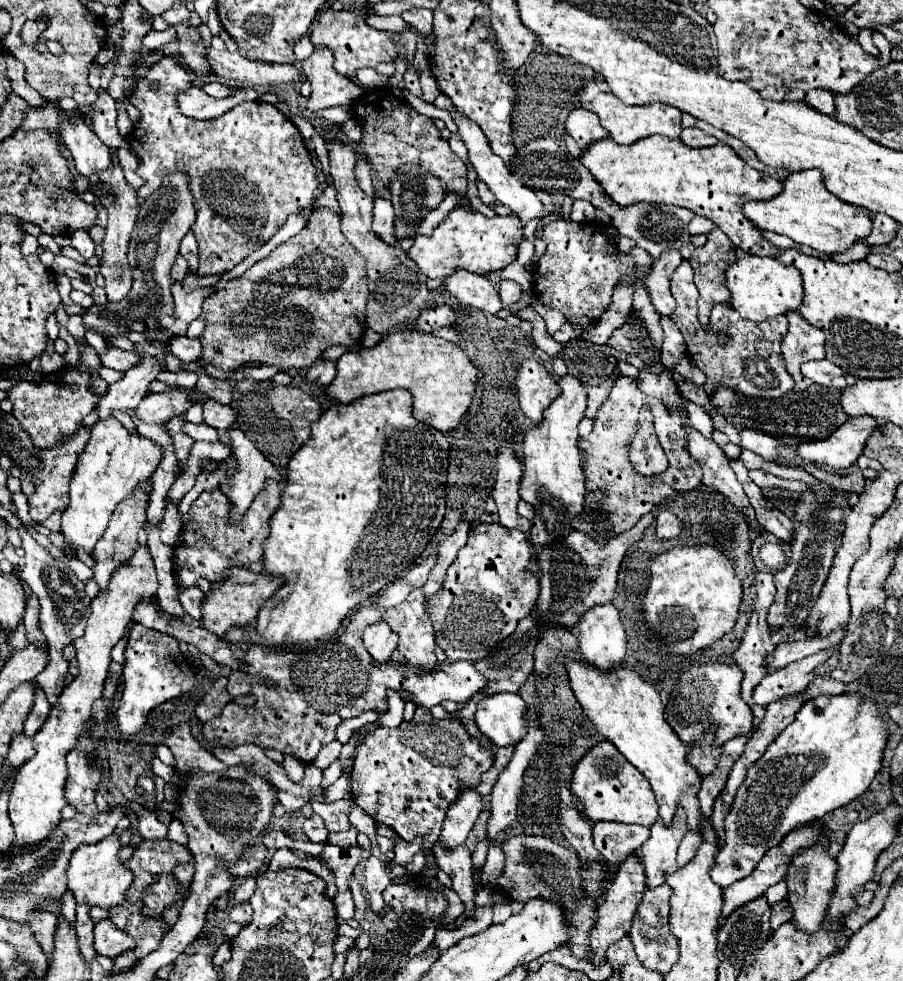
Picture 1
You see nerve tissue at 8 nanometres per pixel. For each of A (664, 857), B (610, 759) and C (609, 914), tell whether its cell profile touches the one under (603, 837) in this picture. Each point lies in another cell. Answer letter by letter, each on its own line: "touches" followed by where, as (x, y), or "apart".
A: touches (646, 840)
B: touches (621, 822)
C: touches (625, 858)

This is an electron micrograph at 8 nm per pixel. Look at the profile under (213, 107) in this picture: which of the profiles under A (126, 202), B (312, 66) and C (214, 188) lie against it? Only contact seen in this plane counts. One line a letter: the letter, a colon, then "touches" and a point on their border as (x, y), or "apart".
A: apart
B: apart
C: touches (206, 119)

